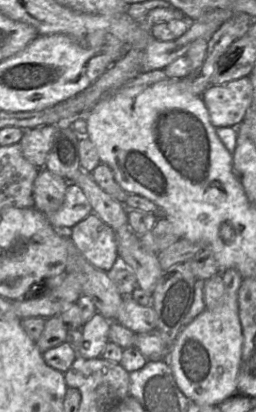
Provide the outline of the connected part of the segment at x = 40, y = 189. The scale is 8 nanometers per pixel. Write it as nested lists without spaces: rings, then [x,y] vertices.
[[[40,169],[33,185],[34,207],[44,215],[58,210],[63,204],[68,183],[49,170]]]

